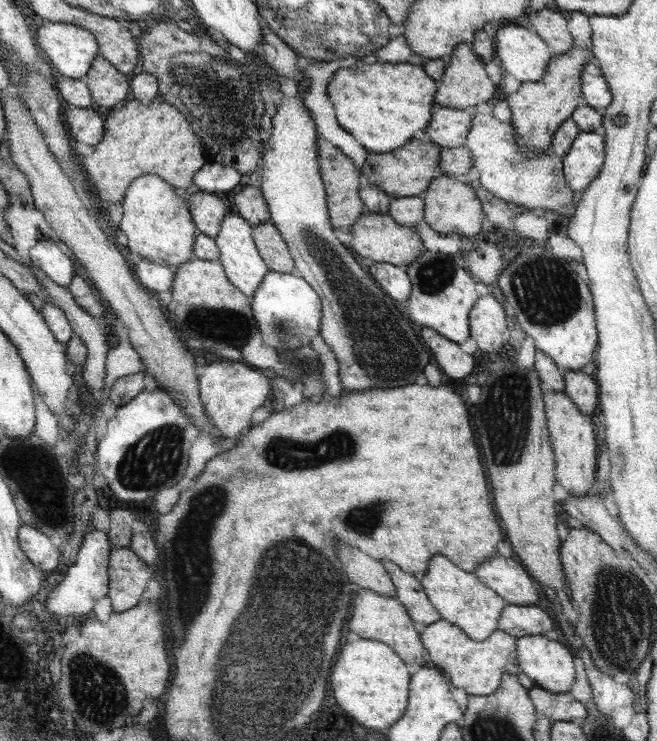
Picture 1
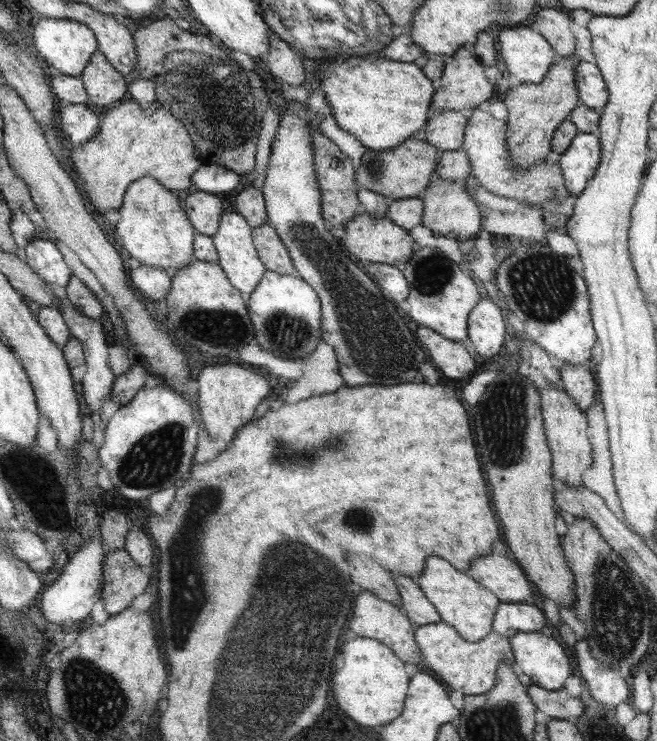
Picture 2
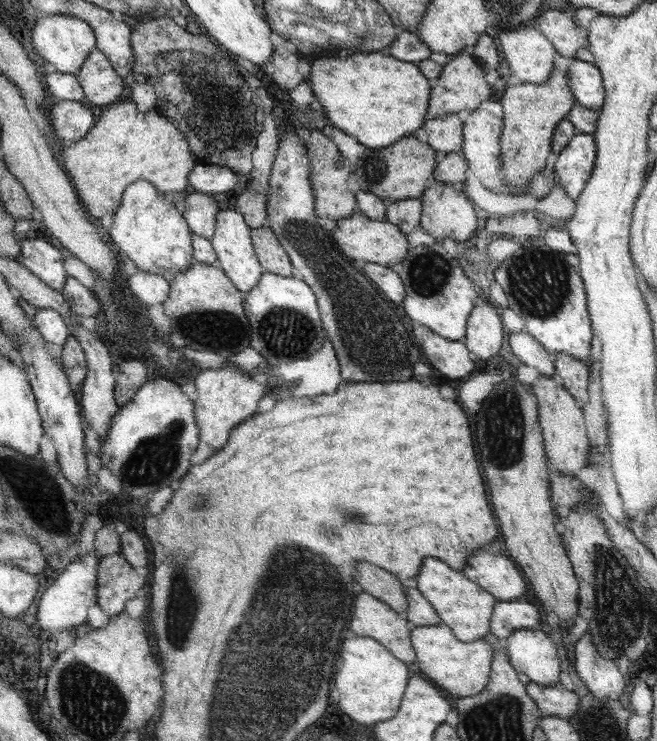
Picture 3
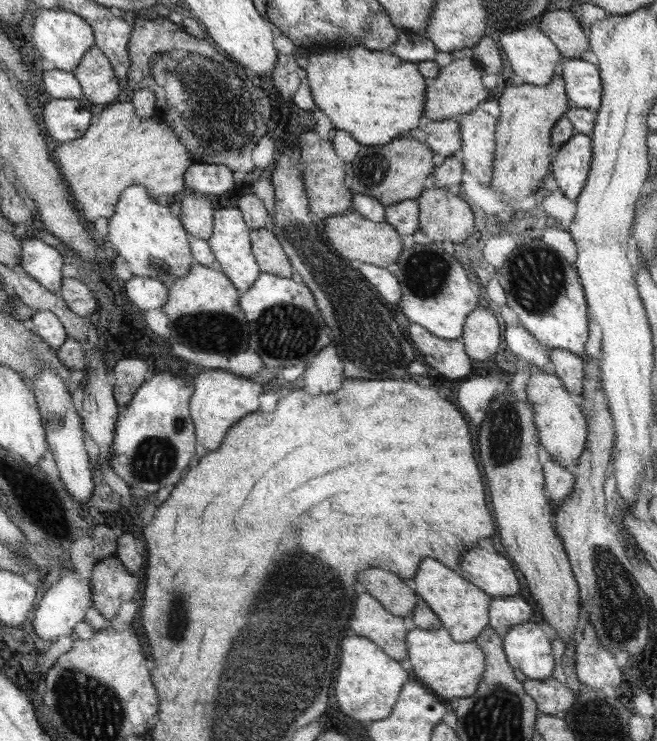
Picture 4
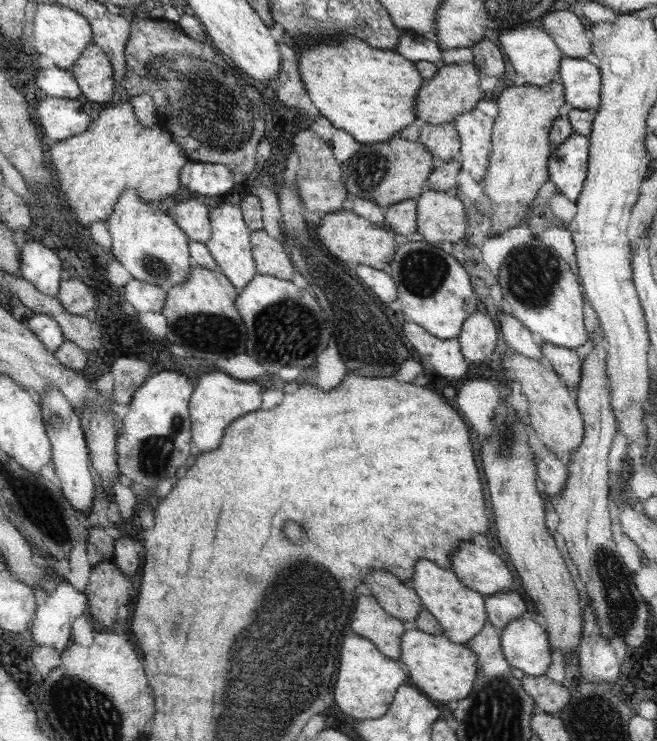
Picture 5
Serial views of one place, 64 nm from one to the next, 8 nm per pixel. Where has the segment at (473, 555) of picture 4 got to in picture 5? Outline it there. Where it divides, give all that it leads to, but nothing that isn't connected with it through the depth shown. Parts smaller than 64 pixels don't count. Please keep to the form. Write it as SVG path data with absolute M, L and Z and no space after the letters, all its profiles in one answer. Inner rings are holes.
M465 542L454 552L452 571L462 583L486 596L516 590L508 564L498 554L484 550L473 542Z

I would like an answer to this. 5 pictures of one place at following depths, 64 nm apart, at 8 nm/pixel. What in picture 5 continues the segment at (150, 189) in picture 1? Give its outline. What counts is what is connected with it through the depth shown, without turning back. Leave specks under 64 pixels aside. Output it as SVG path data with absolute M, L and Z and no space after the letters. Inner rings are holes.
M130 188L122 193L113 215L104 222L112 237L112 254L127 268L133 279L158 285L167 291L189 279L193 268L190 240L177 221L167 216L166 211L153 212L151 207L152 204L142 201L140 192Z

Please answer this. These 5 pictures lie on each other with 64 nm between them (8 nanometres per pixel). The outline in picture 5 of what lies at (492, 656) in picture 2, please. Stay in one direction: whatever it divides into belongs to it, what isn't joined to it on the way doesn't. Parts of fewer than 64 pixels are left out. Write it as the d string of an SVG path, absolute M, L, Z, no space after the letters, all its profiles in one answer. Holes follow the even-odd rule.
M415 628L403 636L402 646L400 662L406 667L405 672L410 676L410 683L417 686L430 700L454 705L472 694L480 667L478 654L468 644L452 642L444 633L434 636Z

